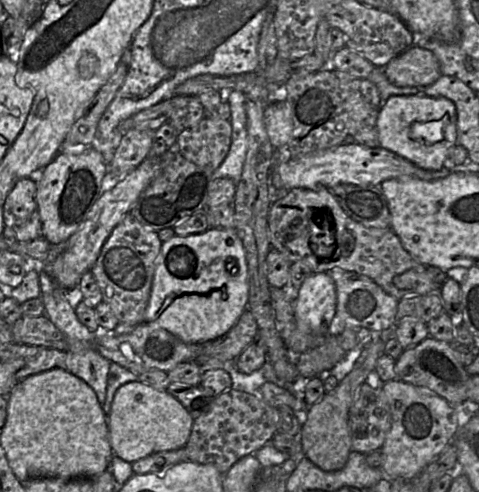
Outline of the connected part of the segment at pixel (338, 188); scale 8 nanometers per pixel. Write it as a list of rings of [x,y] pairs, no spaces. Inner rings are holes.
[[[339,184],[329,189],[344,212],[370,228],[390,228],[391,216],[380,186]]]

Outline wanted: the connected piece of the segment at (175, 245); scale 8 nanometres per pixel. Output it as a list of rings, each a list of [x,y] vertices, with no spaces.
[[[235,227],[229,229],[209,228],[203,233],[188,236],[175,235],[162,244],[144,320],[157,323],[161,328],[185,343],[202,344],[211,342],[227,333],[244,310],[248,308],[248,298],[248,264],[243,242]]]

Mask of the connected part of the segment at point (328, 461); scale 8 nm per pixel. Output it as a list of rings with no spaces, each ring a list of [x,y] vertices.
[[[372,332],[371,342],[365,345],[365,349],[355,362],[353,369],[338,382],[337,387],[324,396],[315,404],[308,407],[308,414],[306,414],[306,421],[301,430],[301,444],[304,456],[309,459],[314,465],[323,471],[338,471],[341,470],[347,463],[351,450],[351,435],[348,423],[349,410],[354,402],[356,393],[360,386],[366,381],[370,372],[376,369],[377,360],[384,354],[385,345],[381,338],[381,332]]]

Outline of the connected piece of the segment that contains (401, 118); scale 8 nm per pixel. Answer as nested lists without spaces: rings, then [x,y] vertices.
[[[424,94],[392,95],[385,101],[377,117],[379,147],[409,160],[425,170],[441,170],[450,150],[457,144],[457,115],[454,102],[445,97],[429,97]]]

